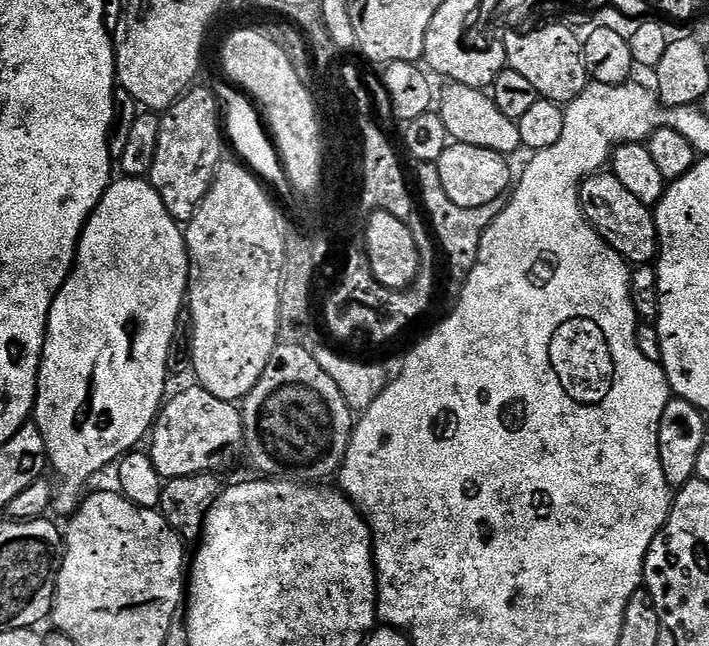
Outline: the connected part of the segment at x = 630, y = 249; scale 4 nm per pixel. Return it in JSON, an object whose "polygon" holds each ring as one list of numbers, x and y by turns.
{"polygon":[[591,176,580,185,579,208,585,219,629,265,651,265,658,256,658,233,656,234,657,221,649,207,626,190,616,176]]}

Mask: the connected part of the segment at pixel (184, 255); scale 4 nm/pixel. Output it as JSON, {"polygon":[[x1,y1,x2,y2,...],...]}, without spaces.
{"polygon":[[120,178,108,185,104,191,104,197,100,204,93,210,92,217,84,225,84,232,80,236,80,242,76,245,76,259,72,270,68,274,68,281,61,286,52,309,48,315,48,335,44,346,44,359,40,366,39,391,36,394,35,407,44,408,40,412,39,427,43,429,44,445,48,451,51,467,56,467,56,472,61,476,60,489,56,488,51,511,56,511,63,518,71,517,80,509,82,497,85,495,84,487,91,476,96,476,107,464,115,465,117,461,128,455,137,447,140,439,147,437,153,431,160,415,164,394,164,375,168,372,168,351,172,348,172,335,176,332,176,323,180,320,180,311,185,311,186,301,190,296,190,257,188,246,184,243,184,233,181,225,176,225,174,217,168,213,164,200,159,191,148,185,144,178]]}

